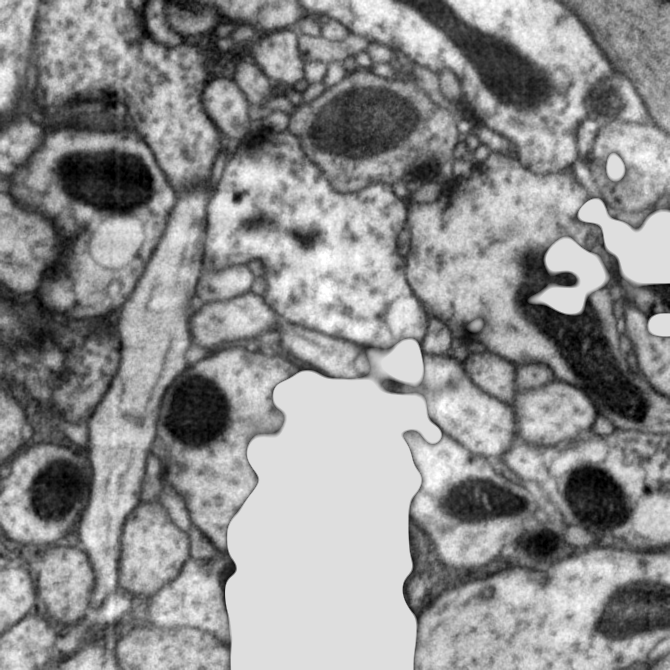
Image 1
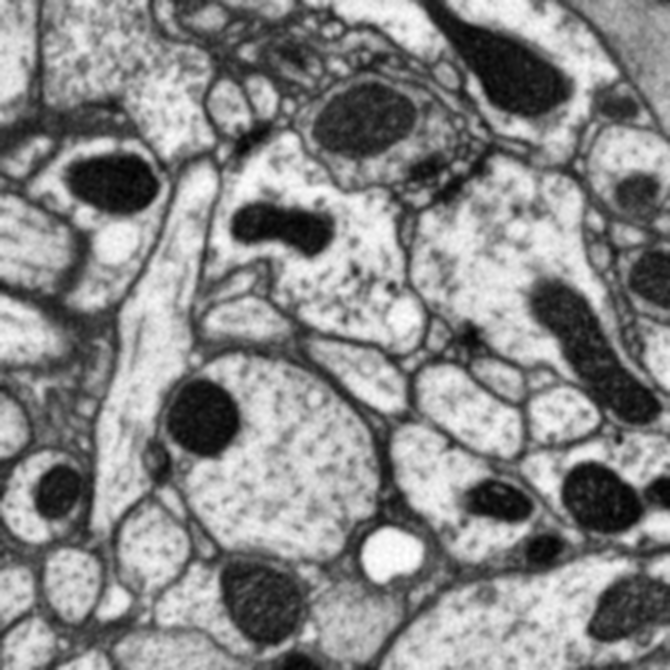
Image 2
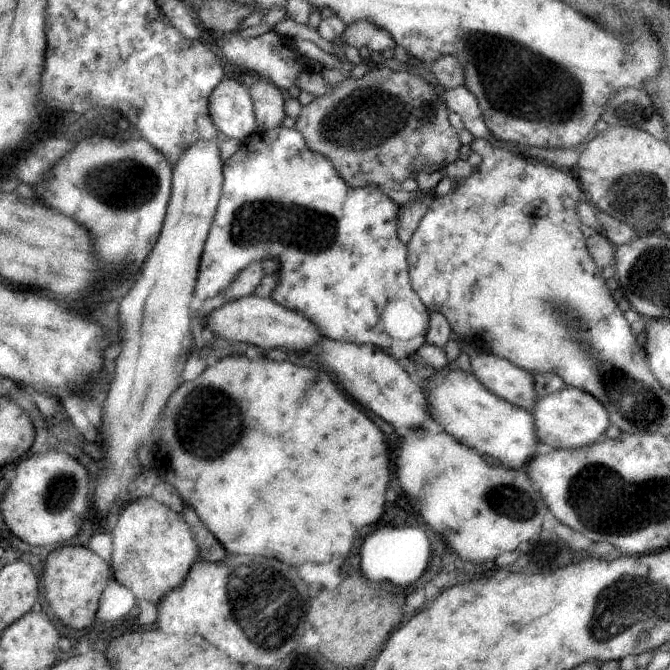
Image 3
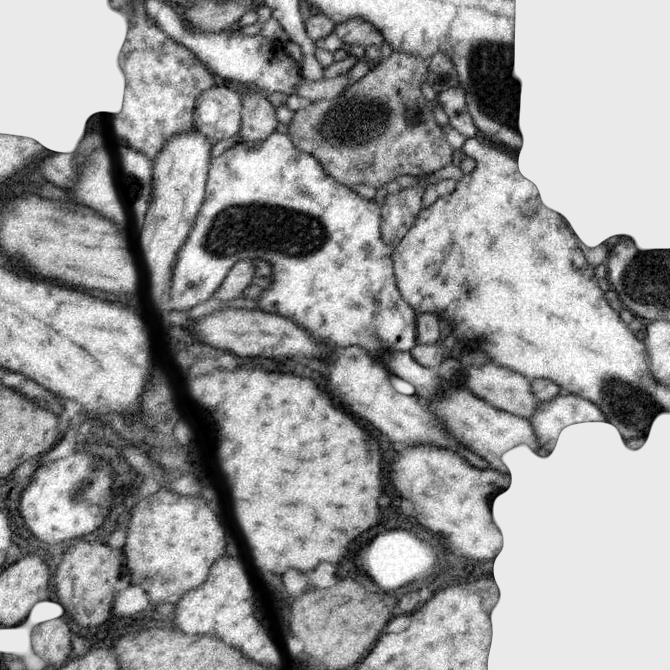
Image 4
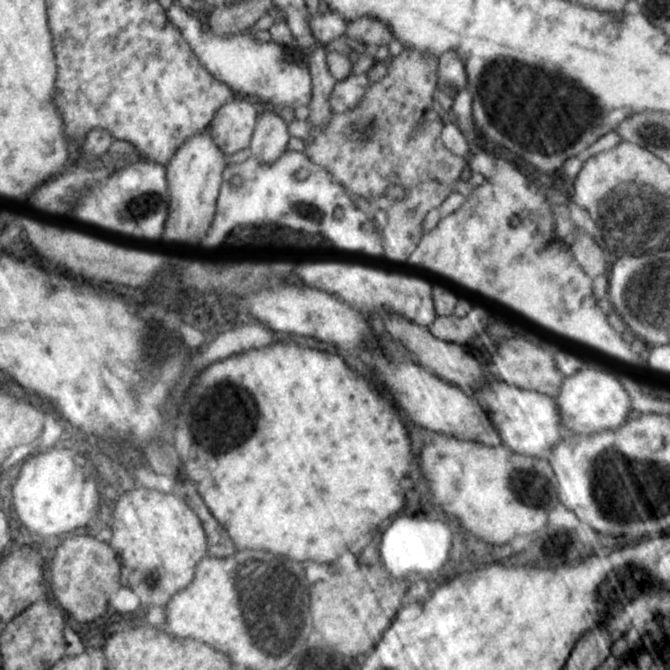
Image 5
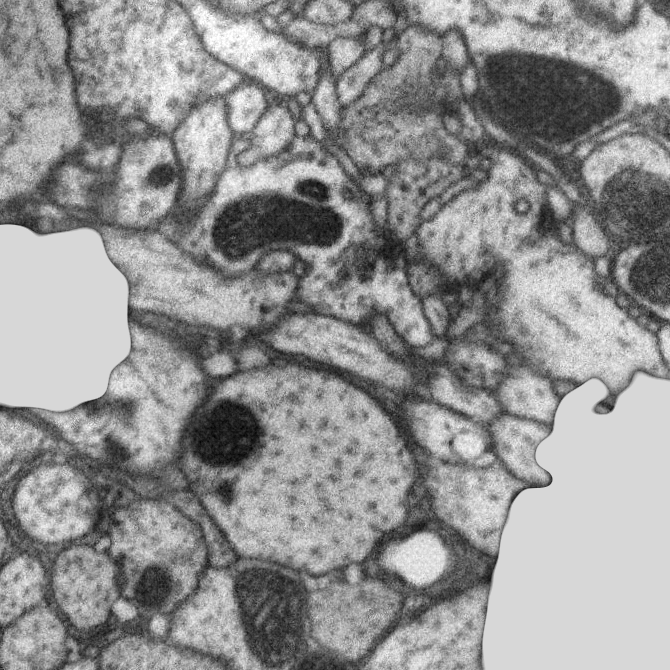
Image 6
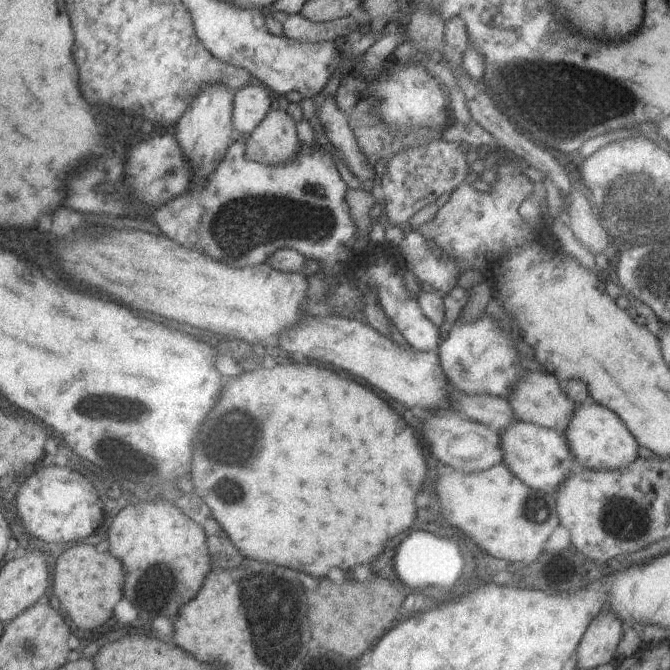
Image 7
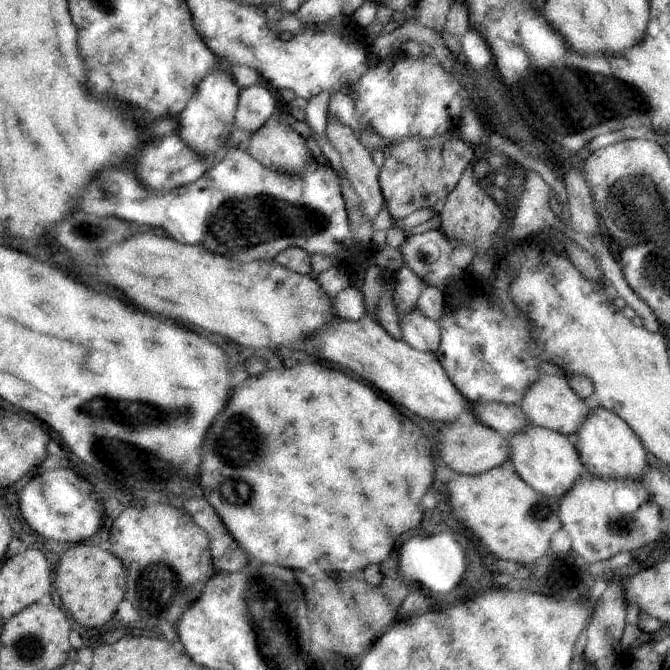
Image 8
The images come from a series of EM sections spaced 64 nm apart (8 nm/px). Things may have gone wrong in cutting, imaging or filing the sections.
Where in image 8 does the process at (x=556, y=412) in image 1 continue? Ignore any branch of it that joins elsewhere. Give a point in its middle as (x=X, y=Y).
(x=609, y=448)

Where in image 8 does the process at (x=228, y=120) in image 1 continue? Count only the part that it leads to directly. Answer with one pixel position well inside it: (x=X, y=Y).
(x=256, y=104)

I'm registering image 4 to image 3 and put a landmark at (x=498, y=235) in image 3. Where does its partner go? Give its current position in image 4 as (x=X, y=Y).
(x=490, y=237)

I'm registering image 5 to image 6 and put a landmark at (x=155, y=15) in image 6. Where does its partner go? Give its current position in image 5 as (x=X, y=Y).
(x=150, y=33)

